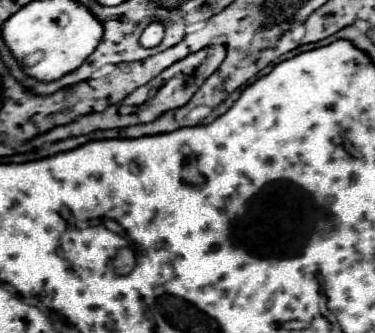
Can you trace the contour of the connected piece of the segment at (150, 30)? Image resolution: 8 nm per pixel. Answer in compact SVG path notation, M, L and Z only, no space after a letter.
M152 22L140 36L140 46L142 48L154 48L162 42L164 38L164 26L160 26L160 22Z

